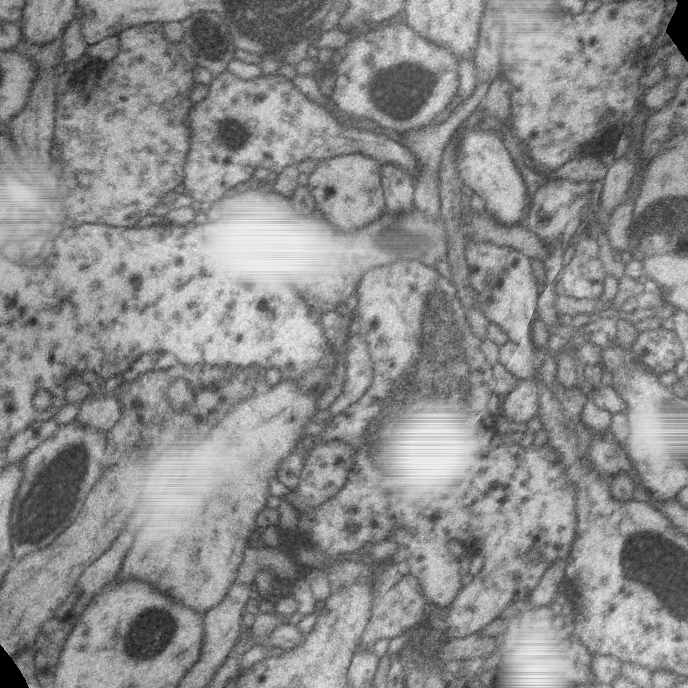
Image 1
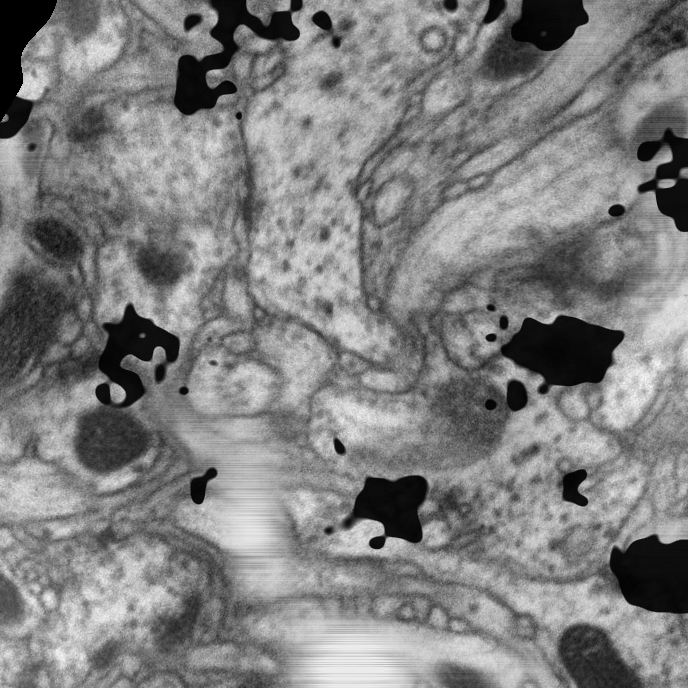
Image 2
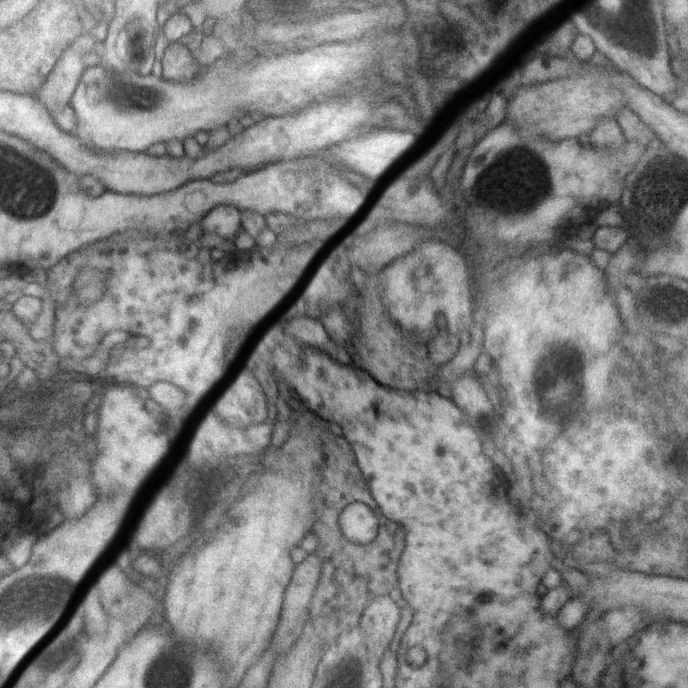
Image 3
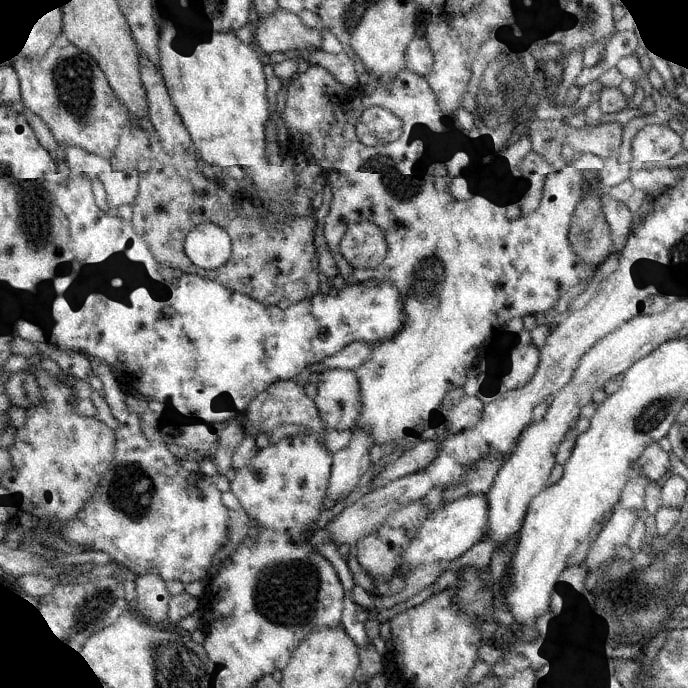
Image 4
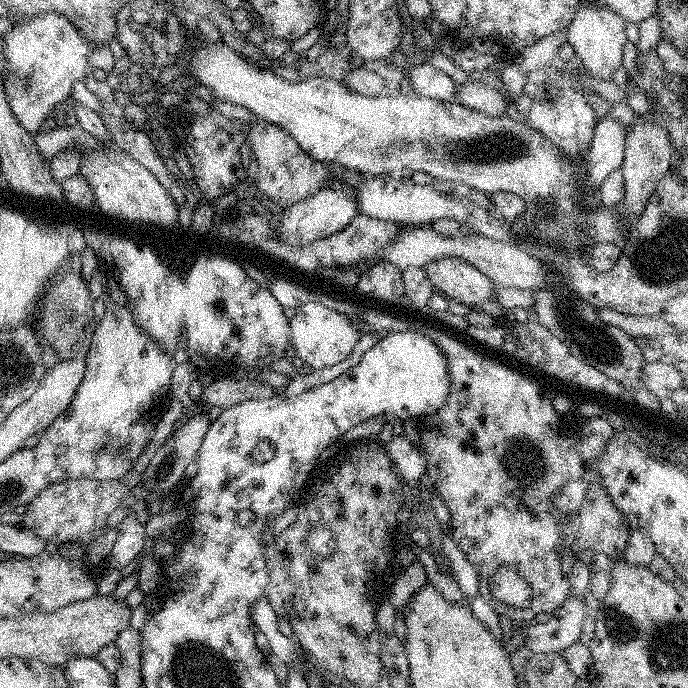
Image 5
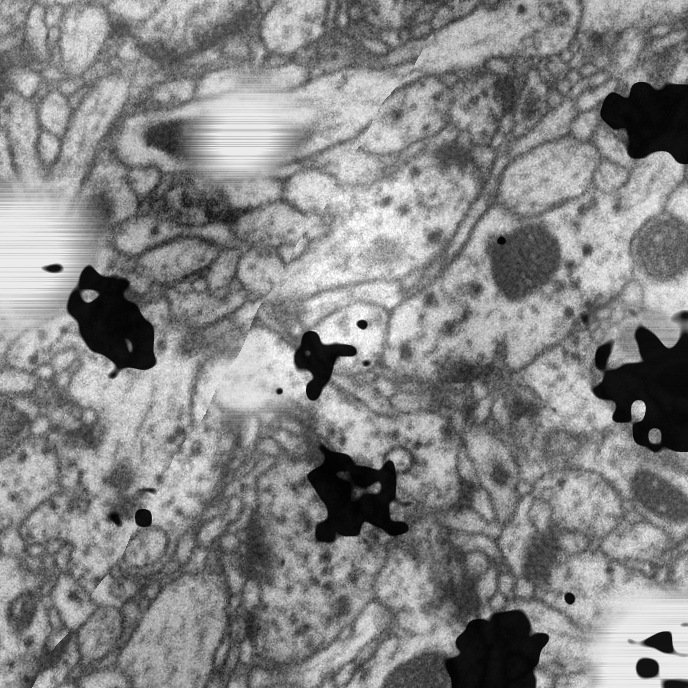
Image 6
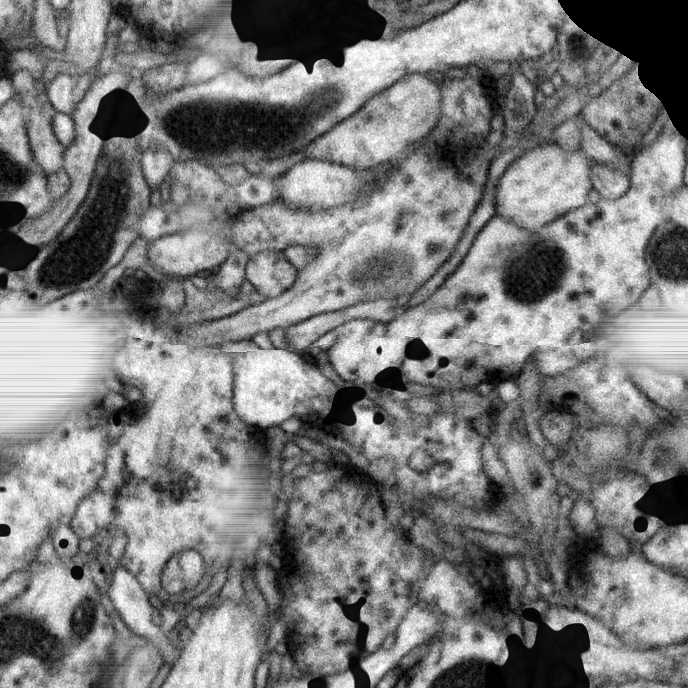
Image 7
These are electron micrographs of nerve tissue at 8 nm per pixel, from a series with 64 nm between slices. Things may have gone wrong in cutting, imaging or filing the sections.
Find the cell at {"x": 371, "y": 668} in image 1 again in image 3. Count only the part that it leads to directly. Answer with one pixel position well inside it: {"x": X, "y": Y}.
{"x": 76, "y": 497}

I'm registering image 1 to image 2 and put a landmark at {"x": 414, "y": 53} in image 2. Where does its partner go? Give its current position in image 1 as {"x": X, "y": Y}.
{"x": 52, "y": 379}

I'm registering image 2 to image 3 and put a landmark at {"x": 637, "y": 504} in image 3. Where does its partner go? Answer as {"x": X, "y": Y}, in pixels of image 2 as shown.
{"x": 153, "y": 112}

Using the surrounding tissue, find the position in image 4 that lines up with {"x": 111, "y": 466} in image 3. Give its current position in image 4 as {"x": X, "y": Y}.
{"x": 424, "y": 102}

